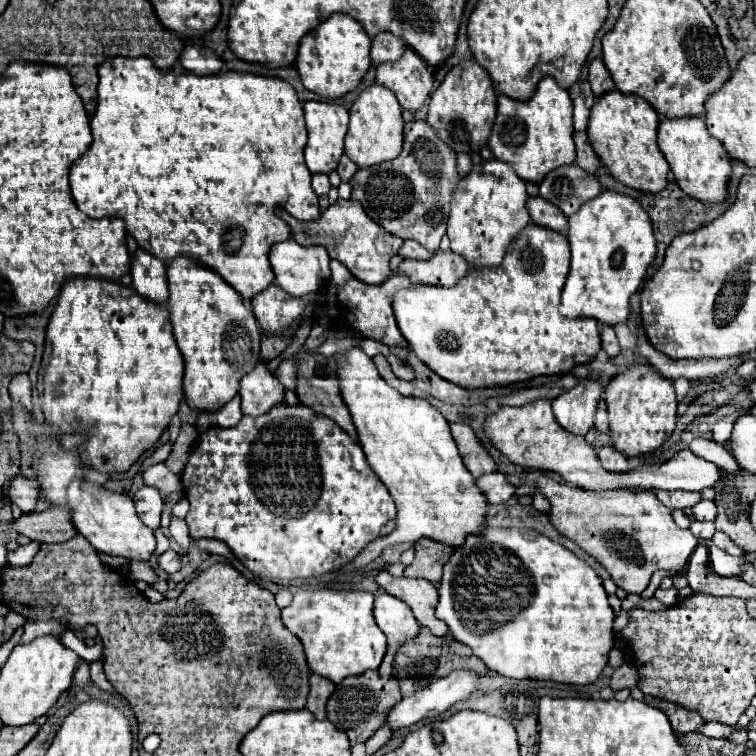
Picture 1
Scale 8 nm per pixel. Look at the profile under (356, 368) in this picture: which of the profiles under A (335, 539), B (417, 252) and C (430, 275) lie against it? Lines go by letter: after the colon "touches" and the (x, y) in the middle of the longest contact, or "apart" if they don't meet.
A: touches (379, 478)
B: apart
C: apart

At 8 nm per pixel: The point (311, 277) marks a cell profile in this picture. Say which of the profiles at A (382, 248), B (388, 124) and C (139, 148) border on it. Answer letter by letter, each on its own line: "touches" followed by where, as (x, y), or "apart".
A: touches (312, 245)
B: apart
C: touches (268, 257)

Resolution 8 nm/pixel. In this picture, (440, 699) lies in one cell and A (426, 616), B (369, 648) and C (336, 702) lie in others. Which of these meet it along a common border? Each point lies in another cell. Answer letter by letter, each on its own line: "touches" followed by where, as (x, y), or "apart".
A: apart
B: apart
C: touches (391, 709)

